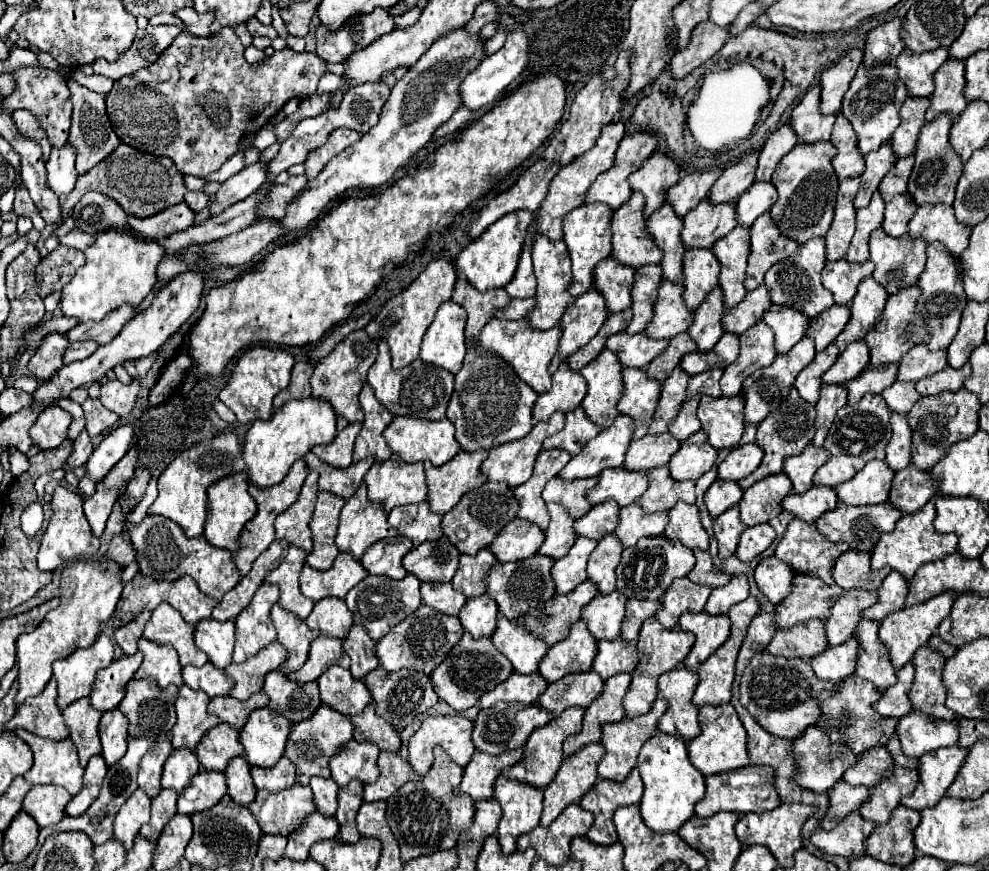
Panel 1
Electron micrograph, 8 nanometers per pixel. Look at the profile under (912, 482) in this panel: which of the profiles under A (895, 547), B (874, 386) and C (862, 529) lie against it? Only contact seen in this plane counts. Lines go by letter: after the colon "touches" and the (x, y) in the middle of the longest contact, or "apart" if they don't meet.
A: touches (920, 508)
B: apart
C: touches (895, 507)

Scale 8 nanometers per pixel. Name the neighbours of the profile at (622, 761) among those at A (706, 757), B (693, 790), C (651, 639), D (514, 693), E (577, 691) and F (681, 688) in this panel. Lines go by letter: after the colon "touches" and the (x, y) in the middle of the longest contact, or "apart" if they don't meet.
A: apart
B: touches (641, 748)
C: touches (642, 714)
D: apart
E: apart
F: touches (663, 713)

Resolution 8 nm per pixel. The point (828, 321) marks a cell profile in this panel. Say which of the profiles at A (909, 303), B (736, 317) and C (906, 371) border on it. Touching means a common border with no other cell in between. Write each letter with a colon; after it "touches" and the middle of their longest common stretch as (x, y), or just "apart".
A: apart
B: apart
C: apart

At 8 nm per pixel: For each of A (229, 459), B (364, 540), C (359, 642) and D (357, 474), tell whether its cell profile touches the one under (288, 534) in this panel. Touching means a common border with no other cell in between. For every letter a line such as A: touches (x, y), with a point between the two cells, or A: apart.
A: apart
B: apart
C: apart
D: touches (317, 479)

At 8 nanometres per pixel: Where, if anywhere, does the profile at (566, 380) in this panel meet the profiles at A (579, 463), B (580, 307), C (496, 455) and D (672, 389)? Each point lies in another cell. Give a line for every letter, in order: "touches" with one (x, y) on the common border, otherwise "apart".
A: apart
B: touches (558, 366)
C: touches (550, 416)
D: apart

